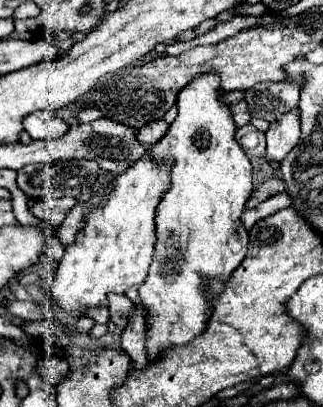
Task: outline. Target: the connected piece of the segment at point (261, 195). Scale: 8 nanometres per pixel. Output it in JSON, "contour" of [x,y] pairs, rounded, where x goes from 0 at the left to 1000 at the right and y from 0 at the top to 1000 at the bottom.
{"contour":[[[842,435],[842,440],[817,445],[817,450],[811,450],[786,474],[780,474],[780,484],[768,489],[762,509],[768,509],[768,514],[780,514],[780,509],[793,509],[799,499],[824,494],[830,484],[842,484],[842,479],[854,479],[854,474],[879,474],[879,450],[873,450],[873,440]]]}

